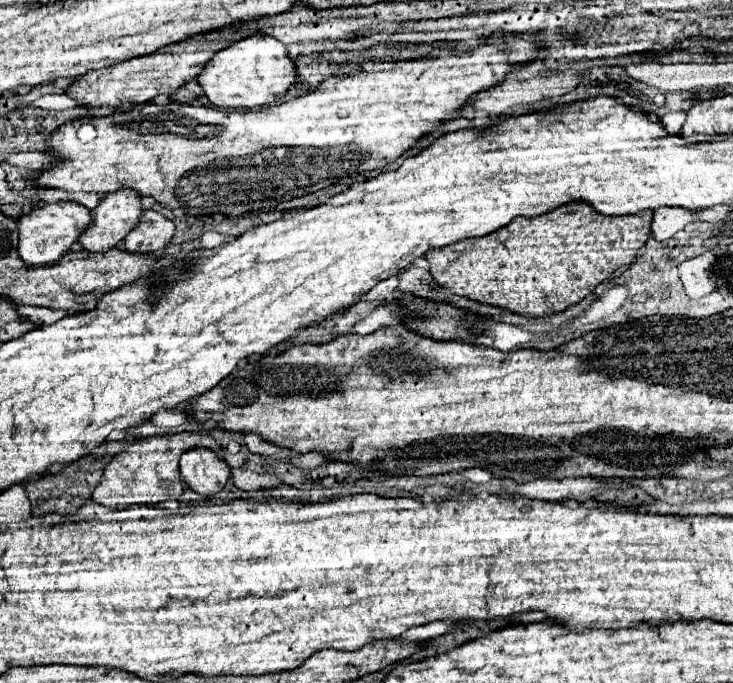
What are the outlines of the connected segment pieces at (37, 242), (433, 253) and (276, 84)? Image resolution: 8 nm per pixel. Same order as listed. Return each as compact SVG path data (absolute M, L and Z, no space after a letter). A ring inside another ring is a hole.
M68 200L68 202L54 202L36 206L30 210L30 214L20 214L16 220L18 226L18 254L28 264L52 264L62 254L70 250L70 246L76 242L76 238L84 232L84 228L90 224L90 210L82 204Z
M572 202L536 218L518 216L484 238L456 242L440 250L428 250L426 260L430 262L432 278L454 294L502 306L524 316L550 316L580 302L592 294L598 284L610 280L614 272L632 264L638 248L650 238L652 216L652 210L644 210L644 216L602 216L584 202Z
M254 34L232 42L230 46L214 54L206 62L204 70L196 76L196 80L202 86L206 98L216 108L256 108L282 98L286 90L296 82L296 72L284 44L280 44L272 36Z

